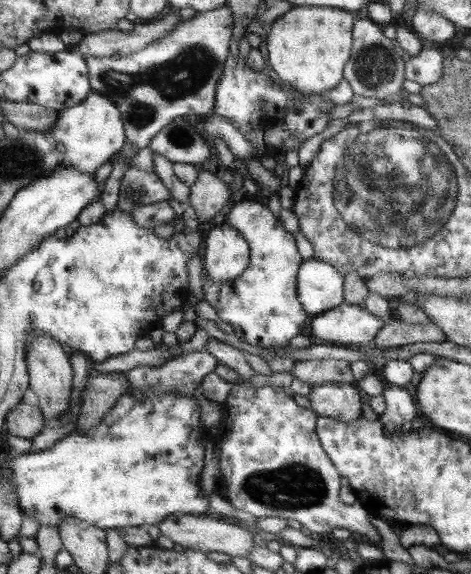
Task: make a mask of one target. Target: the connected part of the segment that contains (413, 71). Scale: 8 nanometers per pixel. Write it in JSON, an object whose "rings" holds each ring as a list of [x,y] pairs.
{"rings":[[[426,46],[415,58],[405,64],[405,79],[428,86],[443,77],[445,58],[438,48]]]}

